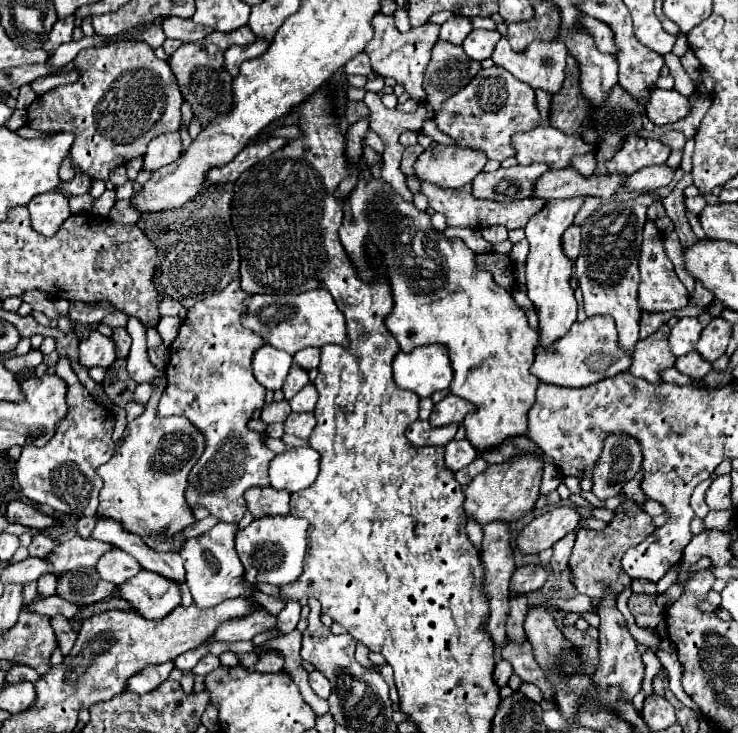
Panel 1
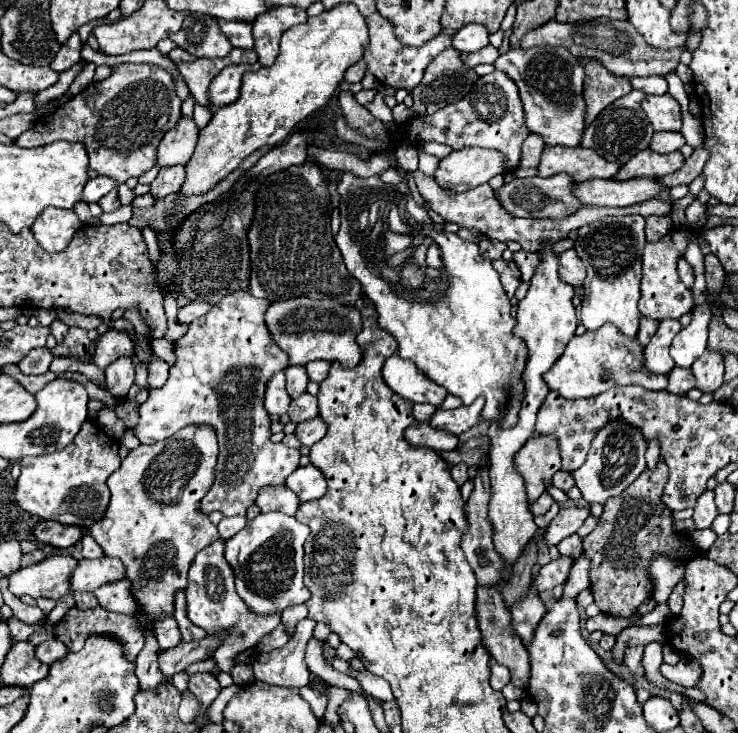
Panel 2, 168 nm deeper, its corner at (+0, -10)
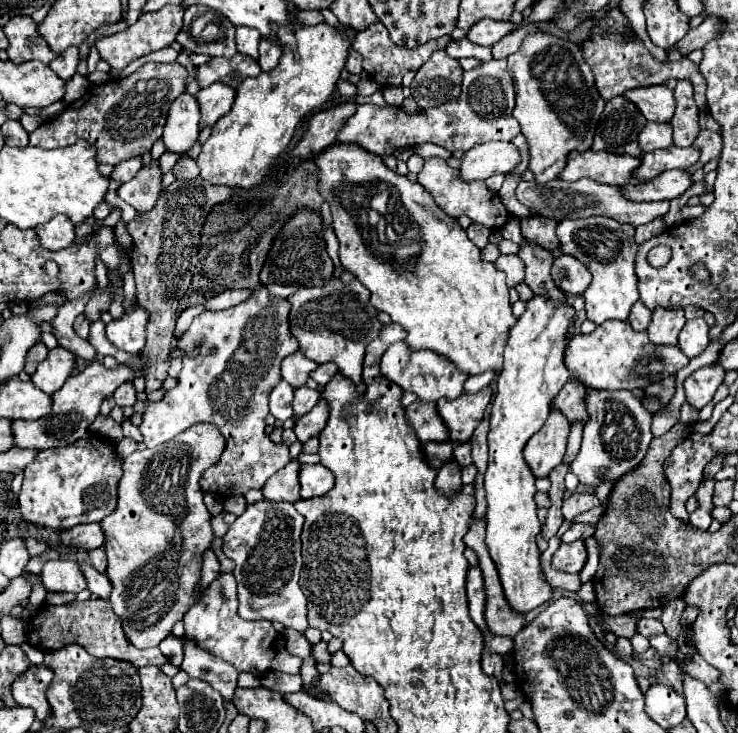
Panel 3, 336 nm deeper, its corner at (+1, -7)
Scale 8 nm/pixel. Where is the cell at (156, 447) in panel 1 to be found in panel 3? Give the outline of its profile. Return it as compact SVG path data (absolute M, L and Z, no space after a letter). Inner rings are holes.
M195 423L171 441L157 445L155 449L135 451L123 459L123 477L117 485L117 509L101 521L101 529L105 533L103 547L109 559L107 577L113 583L109 601L113 605L113 611L123 621L127 639L135 647L159 645L197 599L193 595L193 589L201 577L201 555L213 541L211 515L203 503L199 479L205 469L219 461L223 447L225 439L215 425Z

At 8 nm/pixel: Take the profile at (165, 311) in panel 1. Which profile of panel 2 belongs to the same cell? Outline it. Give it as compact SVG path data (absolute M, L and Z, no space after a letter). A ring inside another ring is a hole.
M192 302L192 304L184 306L184 308L180 308L180 312L178 312L178 322L190 324L192 320L204 316L204 314L208 312L208 308L212 308L212 304L208 304L208 302Z

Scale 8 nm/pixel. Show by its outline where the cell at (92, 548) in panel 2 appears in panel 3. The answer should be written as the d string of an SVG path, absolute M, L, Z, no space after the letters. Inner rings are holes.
M97 547L97 549L89 551L89 559L91 559L91 565L93 565L99 573L105 573L105 569L107 569L107 557L105 557L103 547Z

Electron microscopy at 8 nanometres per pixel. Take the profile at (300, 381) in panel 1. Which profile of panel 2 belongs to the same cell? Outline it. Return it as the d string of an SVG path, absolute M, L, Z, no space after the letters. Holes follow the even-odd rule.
M288 366L286 368L286 390L292 398L298 398L300 394L306 392L308 384L308 374L304 366Z

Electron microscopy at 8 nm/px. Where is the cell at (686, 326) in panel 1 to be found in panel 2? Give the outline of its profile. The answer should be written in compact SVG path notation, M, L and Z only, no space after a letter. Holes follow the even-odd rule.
M700 304L692 312L692 322L682 328L670 348L670 354L680 368L690 368L696 358L700 358L706 350L706 338L708 338L708 322L712 318L710 306Z

